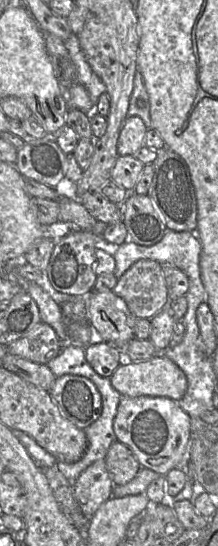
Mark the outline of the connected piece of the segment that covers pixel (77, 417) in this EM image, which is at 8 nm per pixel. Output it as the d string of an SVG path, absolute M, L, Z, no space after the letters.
M59 376L49 393L61 414L82 430L91 426L102 413L101 394L85 377Z

